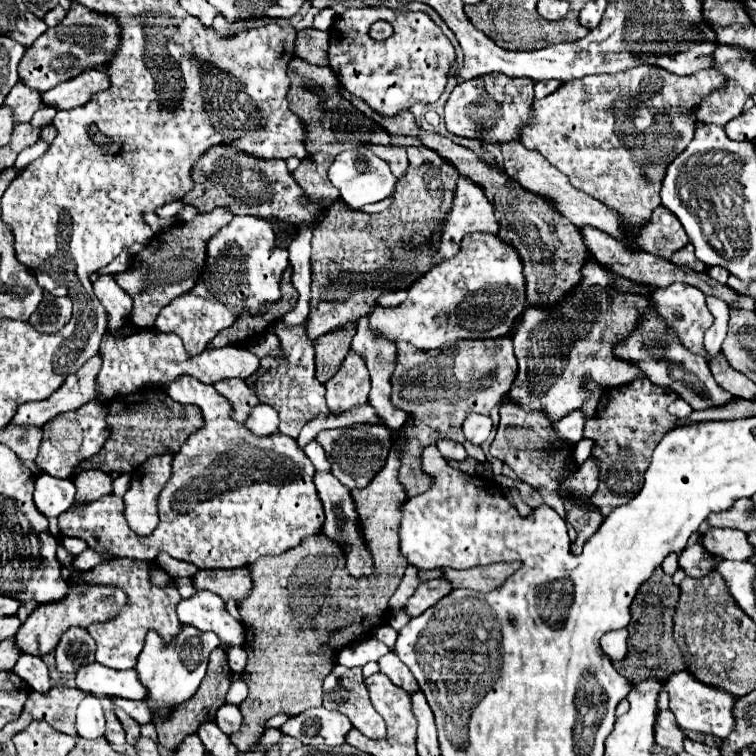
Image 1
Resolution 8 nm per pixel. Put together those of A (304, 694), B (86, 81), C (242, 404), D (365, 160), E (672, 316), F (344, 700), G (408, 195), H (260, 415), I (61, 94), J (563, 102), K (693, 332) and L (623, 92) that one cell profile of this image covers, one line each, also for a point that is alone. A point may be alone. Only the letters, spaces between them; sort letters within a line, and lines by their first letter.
A
B I
C
D
E K
F
G
H
J L

